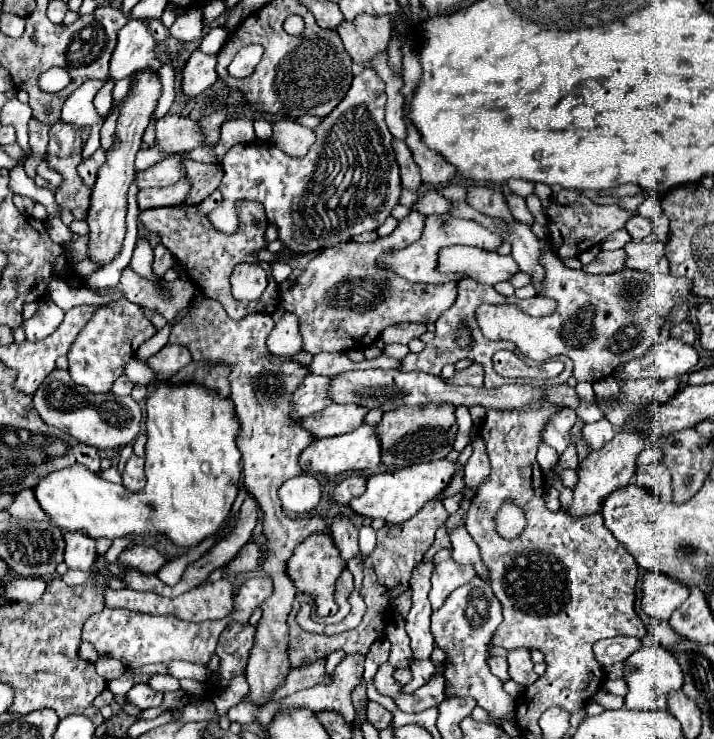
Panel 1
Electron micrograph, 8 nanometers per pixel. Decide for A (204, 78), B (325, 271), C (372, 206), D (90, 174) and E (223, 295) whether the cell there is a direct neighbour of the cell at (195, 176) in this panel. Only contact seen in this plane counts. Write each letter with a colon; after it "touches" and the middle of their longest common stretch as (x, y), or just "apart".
A: apart
B: apart
C: touches (222, 176)
D: apart
E: touches (191, 204)

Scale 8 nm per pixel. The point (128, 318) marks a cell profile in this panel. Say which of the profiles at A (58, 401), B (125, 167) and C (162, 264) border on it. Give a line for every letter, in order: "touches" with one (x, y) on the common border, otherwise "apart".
A: touches (84, 385)
B: apart
C: apart

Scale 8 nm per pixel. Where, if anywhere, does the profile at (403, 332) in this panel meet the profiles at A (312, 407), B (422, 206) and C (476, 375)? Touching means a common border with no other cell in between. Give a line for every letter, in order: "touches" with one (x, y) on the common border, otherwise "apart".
A: apart
B: apart
C: apart

